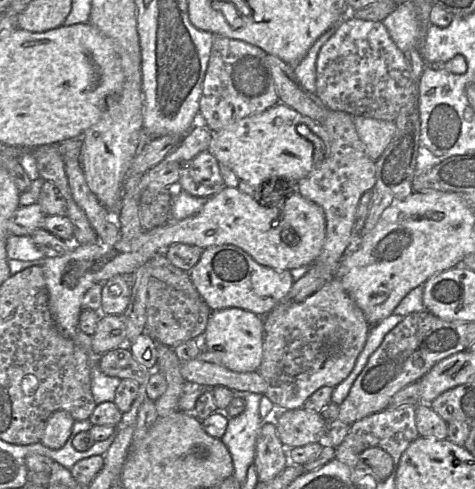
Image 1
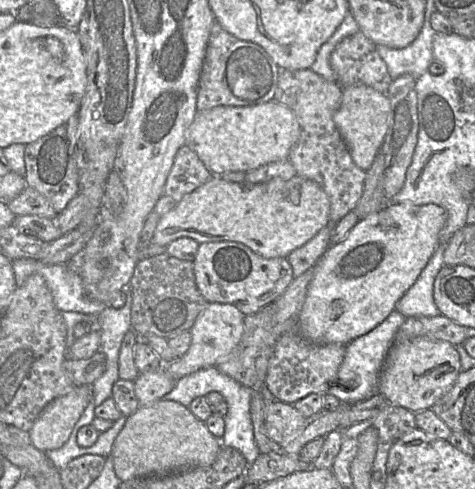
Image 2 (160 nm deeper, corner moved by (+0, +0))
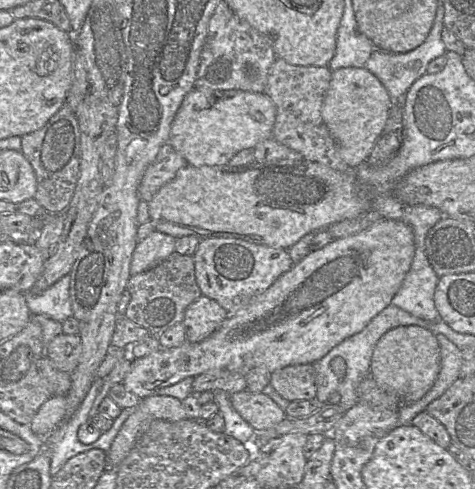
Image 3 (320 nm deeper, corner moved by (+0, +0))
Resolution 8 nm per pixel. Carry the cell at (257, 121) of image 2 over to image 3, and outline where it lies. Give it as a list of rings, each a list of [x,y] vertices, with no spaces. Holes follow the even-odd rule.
[[[194,88],[184,97],[171,123],[168,142],[195,167],[224,166],[239,151],[254,149],[261,141],[272,137],[276,108],[265,93],[242,90],[212,90]]]

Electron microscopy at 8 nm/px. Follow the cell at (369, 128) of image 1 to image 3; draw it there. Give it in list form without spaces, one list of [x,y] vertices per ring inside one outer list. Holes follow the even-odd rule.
[[[339,68],[331,71],[331,80],[321,107],[321,115],[341,158],[351,168],[366,161],[381,134],[391,108],[390,96],[382,83],[363,68]]]

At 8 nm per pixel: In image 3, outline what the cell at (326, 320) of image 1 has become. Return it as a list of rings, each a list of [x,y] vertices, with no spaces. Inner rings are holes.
[[[313,364],[292,365],[274,371],[270,387],[289,402],[315,400],[317,386]]]

